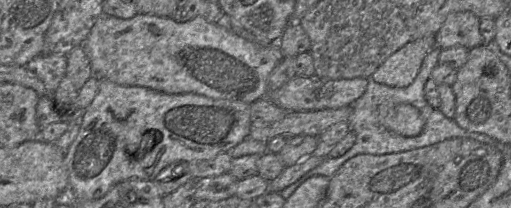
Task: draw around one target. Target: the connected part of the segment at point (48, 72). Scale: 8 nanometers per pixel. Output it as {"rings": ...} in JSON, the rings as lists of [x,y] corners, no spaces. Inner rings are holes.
{"rings":[[[41,54],[31,59],[25,67],[44,84],[47,95],[52,95],[66,75],[66,55]]]}

